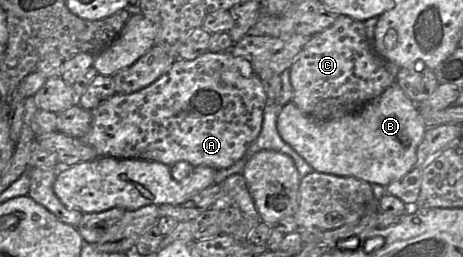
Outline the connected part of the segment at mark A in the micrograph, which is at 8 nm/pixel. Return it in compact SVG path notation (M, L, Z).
M207 51L194 60L177 58L165 74L163 74L151 85L139 91L130 94L114 93L111 97L103 101L100 105L91 111L91 128L89 132L80 140L94 148L99 157L110 156L115 158L143 159L161 162L170 167L179 161L186 161L189 162L192 166L208 166L216 170L226 169L240 160L244 156L248 147L259 136L262 129L264 109L267 102L268 97L262 80L248 60L233 55L231 51Z

